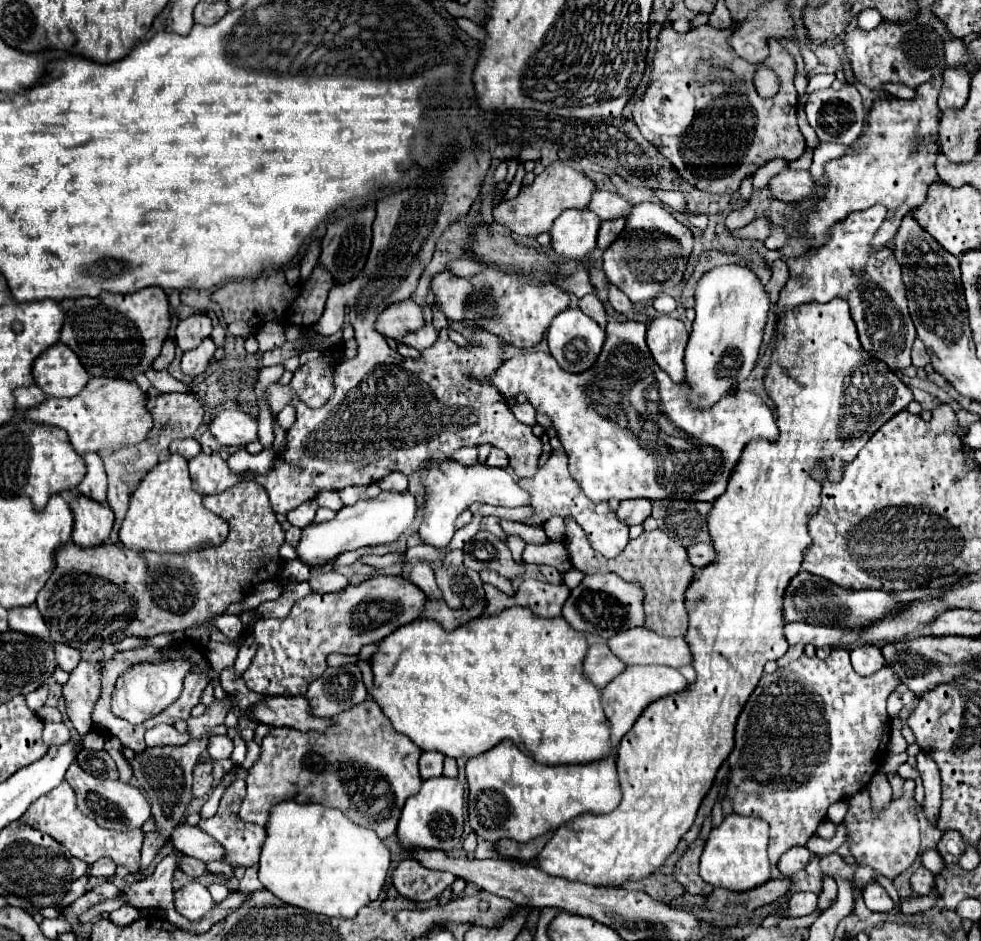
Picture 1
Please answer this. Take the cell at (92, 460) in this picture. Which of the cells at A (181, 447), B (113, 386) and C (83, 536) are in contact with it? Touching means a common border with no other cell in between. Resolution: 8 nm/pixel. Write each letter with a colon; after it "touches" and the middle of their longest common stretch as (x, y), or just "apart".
A: apart
B: touches (89, 451)
C: touches (92, 498)

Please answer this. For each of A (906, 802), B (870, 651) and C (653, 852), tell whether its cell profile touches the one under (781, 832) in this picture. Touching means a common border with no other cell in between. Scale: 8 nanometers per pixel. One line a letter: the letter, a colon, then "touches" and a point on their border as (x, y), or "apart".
A: touches (856, 792)
B: touches (861, 674)
C: touches (740, 713)

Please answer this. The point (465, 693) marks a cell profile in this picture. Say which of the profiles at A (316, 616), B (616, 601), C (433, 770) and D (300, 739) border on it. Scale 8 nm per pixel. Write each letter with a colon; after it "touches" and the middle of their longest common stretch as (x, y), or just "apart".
A: touches (398, 628)
B: touches (573, 626)
C: touches (435, 751)
D: touches (393, 726)

